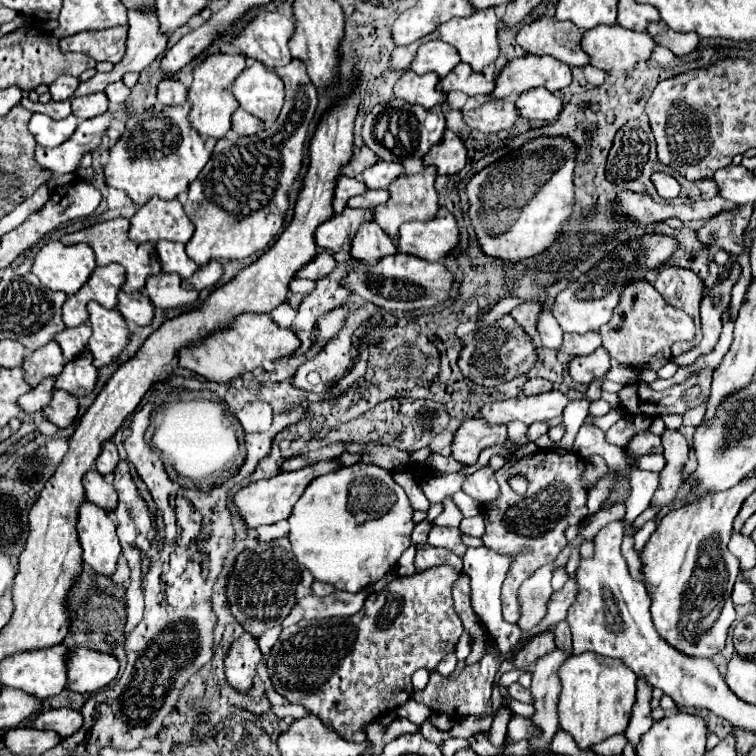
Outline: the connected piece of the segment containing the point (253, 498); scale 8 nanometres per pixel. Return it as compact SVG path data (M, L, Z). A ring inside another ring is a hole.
M324 460L324 462L316 462L312 466L306 466L306 468L300 468L296 472L280 472L278 476L274 478L268 478L268 480L258 480L258 482L252 482L248 484L246 488L242 488L236 496L234 496L234 504L238 506L244 522L248 528L258 528L262 524L274 524L274 522L280 522L284 518L290 516L292 512L292 506L298 502L298 498L302 496L304 488L318 476L322 474L328 474L328 472L336 472L340 466L344 466L340 460Z

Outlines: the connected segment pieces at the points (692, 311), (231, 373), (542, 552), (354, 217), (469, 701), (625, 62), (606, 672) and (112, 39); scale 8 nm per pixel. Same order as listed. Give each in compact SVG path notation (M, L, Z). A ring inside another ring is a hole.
M662 268L654 282L654 288L662 294L662 298L692 316L696 326L695 337L690 342L677 342L671 347L672 356L679 356L698 345L702 339L700 300L706 290L706 284L688 268Z
M242 314L234 320L234 324L224 330L208 336L202 340L202 344L194 348L184 348L178 354L180 368L192 370L198 376L218 382L218 384L230 384L232 380L244 376L246 372L258 372L262 370L262 362L266 360L280 360L284 356L292 356L300 348L298 336L290 328L278 326L268 314Z
M538 450L522 460L510 460L502 466L494 476L500 484L500 496L494 504L482 510L486 520L486 534L482 536L484 546L512 556L512 564L508 576L502 584L502 612L504 620L516 624L520 618L518 610L518 586L530 578L538 568L556 560L556 556L566 548L566 528L572 524L580 524L588 516L586 498L588 492L580 488L580 476L584 474L584 460L574 454L558 454L556 450ZM514 474L524 474L530 482L526 494L518 496L510 490L508 478Z
M346 208L342 214L332 216L328 222L318 226L316 244L334 254L350 252L350 240L366 218L370 218L368 210Z
M486 654L480 662L464 668L456 668L450 676L442 676L438 670L430 670L430 680L424 690L414 692L414 700L426 704L428 708L438 708L452 718L466 716L490 716L492 714L492 684L500 668L500 658L496 654Z
M616 24L616 26L598 26L592 30L586 30L582 38L582 48L590 56L590 66L600 68L604 72L614 72L614 68L628 70L638 62L648 62L652 56L652 50L656 48L656 42L646 32L626 30Z
M594 652L572 654L560 666L558 676L562 682L560 728L570 732L582 750L626 730L636 700L636 674L626 664L620 664L620 660L598 662Z
M128 26L120 28L106 28L106 30L92 30L92 32L78 32L74 36L62 38L60 48L64 52L82 52L92 56L96 62L120 62L124 56L124 42L126 42Z

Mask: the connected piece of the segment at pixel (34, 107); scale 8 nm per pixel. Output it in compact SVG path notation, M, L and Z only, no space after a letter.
M23 97L20 102L28 110L32 112L40 112L40 114L48 114L52 120L62 120L70 114L70 100L64 100L64 102L54 102L50 100L48 104L34 104L30 102L29 98Z

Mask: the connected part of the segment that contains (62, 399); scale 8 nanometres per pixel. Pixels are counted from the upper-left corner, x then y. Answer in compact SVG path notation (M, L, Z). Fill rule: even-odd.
M56 390L52 394L52 402L42 412L44 412L44 418L50 420L52 424L56 424L58 428L66 428L78 416L78 400L68 392Z

